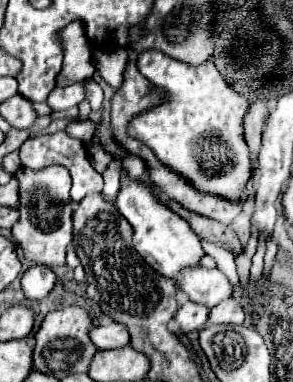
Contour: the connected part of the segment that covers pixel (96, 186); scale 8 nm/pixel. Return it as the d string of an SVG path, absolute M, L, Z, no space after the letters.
M64 130L52 135L28 138L20 148L20 158L22 158L22 166L30 166L32 170L38 170L42 166L52 166L52 164L66 166L70 170L70 176L72 176L72 192L70 192L70 196L72 196L74 204L80 202L90 192L102 192L102 176L92 170L84 142L78 140L78 138L72 138Z

